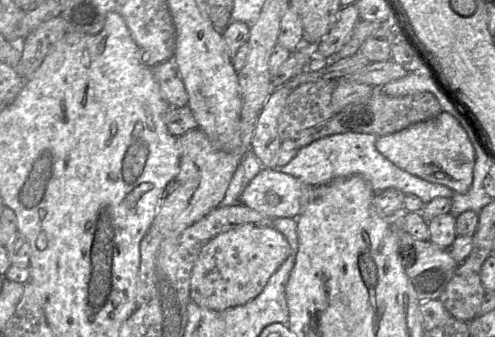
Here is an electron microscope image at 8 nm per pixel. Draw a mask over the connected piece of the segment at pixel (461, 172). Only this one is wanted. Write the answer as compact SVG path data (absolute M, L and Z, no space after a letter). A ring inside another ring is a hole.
M447 112L378 137L376 148L397 167L426 181L447 186L455 193L465 194L471 187L475 149L460 122Z

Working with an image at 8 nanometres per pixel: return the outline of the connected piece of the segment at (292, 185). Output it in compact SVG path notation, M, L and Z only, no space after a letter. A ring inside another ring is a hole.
M263 167L240 196L240 203L271 218L297 218L314 199L314 186Z

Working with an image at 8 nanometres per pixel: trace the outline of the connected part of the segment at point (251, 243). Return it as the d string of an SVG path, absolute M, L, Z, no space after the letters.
M243 225L220 233L198 254L191 272L190 300L215 311L243 305L261 293L289 254L287 239L272 226Z

